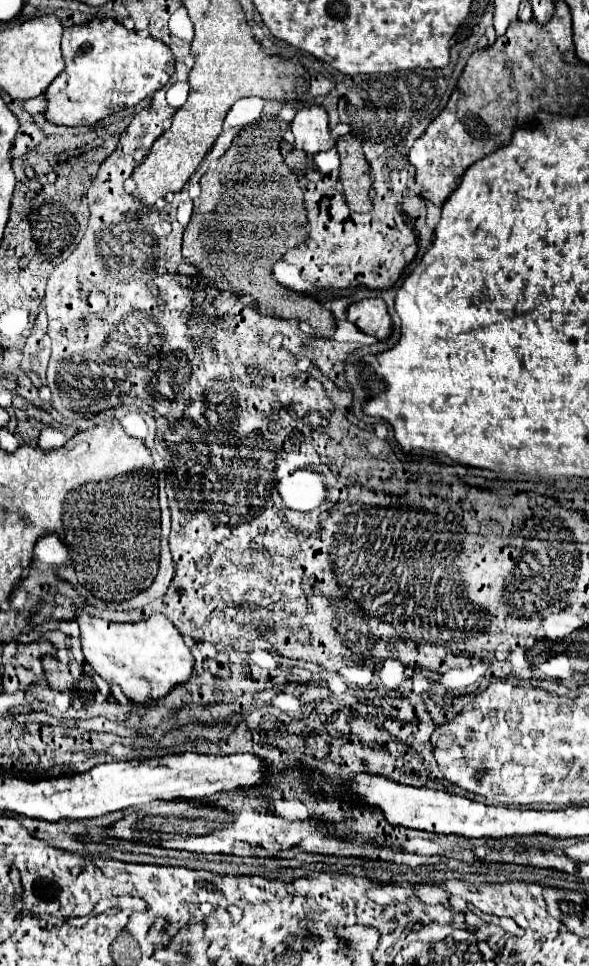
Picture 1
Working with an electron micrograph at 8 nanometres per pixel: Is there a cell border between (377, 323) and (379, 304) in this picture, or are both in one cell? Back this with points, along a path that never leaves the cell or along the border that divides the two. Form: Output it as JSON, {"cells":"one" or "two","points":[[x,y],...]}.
{"cells":"one","points":[[378,314]]}

